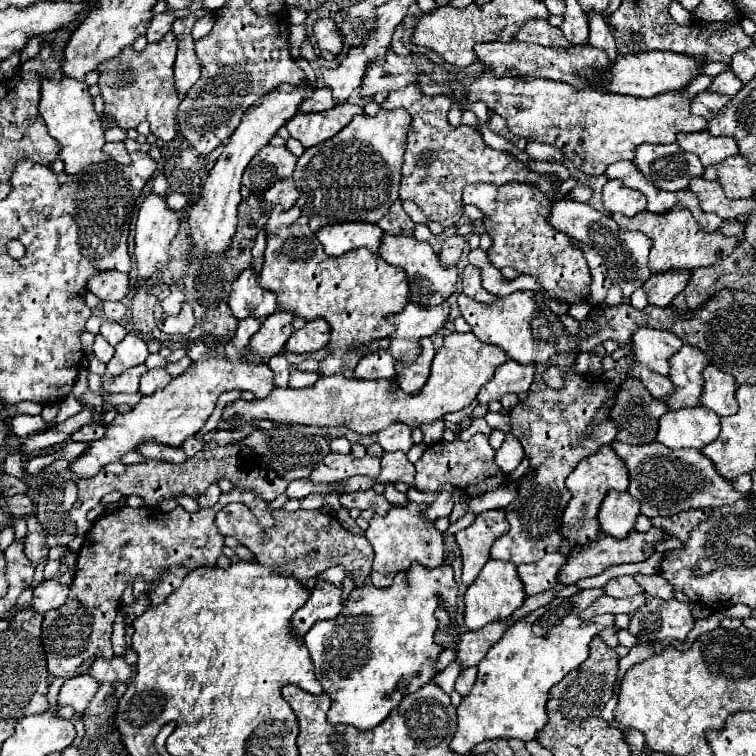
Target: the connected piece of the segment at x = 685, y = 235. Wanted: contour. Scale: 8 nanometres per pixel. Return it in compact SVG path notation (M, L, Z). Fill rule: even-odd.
M675 205L673 209L669 209L669 213L641 211L635 217L625 217L621 213L613 213L611 217L621 229L641 231L653 239L649 267L655 273L673 271L673 269L697 269L697 267L713 265L713 263L729 257L735 251L735 247L739 245L737 237L725 237L721 231L703 231L697 225L695 217L689 213L689 209L685 209L683 205Z

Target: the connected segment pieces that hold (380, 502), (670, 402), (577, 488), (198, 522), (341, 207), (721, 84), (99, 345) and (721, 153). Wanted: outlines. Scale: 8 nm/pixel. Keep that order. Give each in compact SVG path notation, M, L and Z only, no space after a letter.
M373 489L355 491L355 493L353 493L353 499L350 494L346 494L346 497L347 500L344 496L344 501L341 501L341 505L348 510L353 508L359 509L360 511L371 509L371 511L375 511L375 513L379 513L379 515L385 515L385 513L389 511L389 507L391 507L391 503L389 503L383 495L375 493Z
M683 345L671 359L669 359L669 379L673 383L673 391L663 399L667 403L669 411L675 409L691 409L699 405L701 401L701 389L703 389L703 375L701 371L707 365L705 353L701 353L697 347Z
M605 445L597 453L579 461L579 465L567 477L567 487L573 493L573 497L563 513L563 527L561 527L561 535L569 547L587 545L597 537L599 533L597 513L603 497L607 495L609 489L627 489L627 485L629 485L629 471L623 465L621 457L617 457L617 453L611 449L611 445Z
M233 487L229 493L221 493L219 501L213 507L205 507L199 509L195 513L185 511L181 505L171 511L171 513L163 513L159 509L153 507L121 507L119 511L111 511L105 513L103 517L99 517L95 521L95 525L91 527L91 531L85 535L85 543L79 551L79 559L77 559L77 573L73 579L73 589L71 595L67 599L65 605L61 605L57 611L49 611L43 619L43 645L45 645L45 655L47 655L47 669L51 675L55 677L75 677L77 667L93 657L113 657L113 649L111 649L111 627L113 627L113 619L115 613L119 609L121 603L121 595L127 587L127 581L133 581L135 577L143 575L147 579L147 585L151 585L151 605L159 605L163 603L185 579L187 573L191 573L193 569L207 565L207 567L215 567L217 557L221 555L221 545L223 545L223 535L219 533L217 525L215 525L215 515L229 503L245 503L247 507L253 507L253 515L261 521L263 527L273 527L273 515L269 511L269 503L259 497L257 493L249 491L249 489L241 489L241 487Z
M381 109L373 117L353 117L335 137L305 149L297 159L293 179L301 191L297 205L311 219L311 231L343 221L377 223L389 211L399 199L397 191L409 125L411 117L405 109Z
M727 69L725 73L717 75L709 87L709 91L715 91L715 93L725 93L729 97L735 97L739 93L739 89L743 87L741 79L737 79L737 75L731 73L731 69Z
M97 335L97 337L95 337L95 345L93 345L93 353L95 353L95 357L97 357L99 361L107 363L107 361L113 357L115 349L113 349L101 335Z
M709 131L679 133L677 143L681 149L699 155L705 167L703 177L709 181L717 179L717 167L725 157L737 155L737 145L733 143L731 137L713 137Z

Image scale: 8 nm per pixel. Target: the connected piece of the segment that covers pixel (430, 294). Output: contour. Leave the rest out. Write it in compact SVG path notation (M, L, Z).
M383 233L381 239L381 249L379 255L397 267L403 267L407 271L409 277L409 289L411 289L411 301L423 305L423 307L431 307L431 305L439 305L445 299L449 299L451 293L455 293L457 289L457 267L443 267L439 263L439 255L433 251L433 247L425 241L417 241L413 235L389 235Z

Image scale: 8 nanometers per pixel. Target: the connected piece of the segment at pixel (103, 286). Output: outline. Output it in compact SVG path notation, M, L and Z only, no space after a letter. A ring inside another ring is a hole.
M103 271L89 281L89 291L101 301L121 301L129 289L129 277L119 271Z

